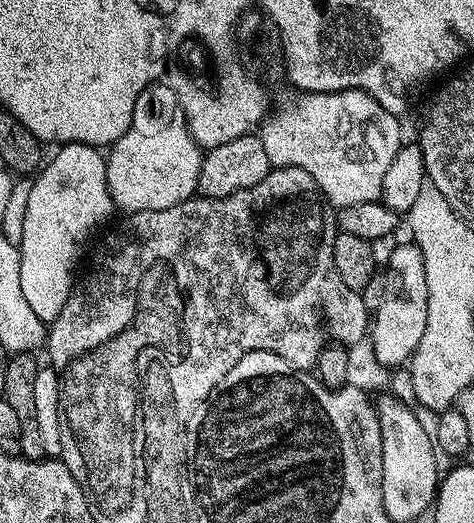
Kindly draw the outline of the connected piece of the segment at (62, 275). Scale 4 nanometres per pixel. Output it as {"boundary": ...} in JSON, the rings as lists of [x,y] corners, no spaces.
{"boundary":[[[68,143],[57,148],[58,151],[54,156],[49,156],[48,162],[33,176],[32,182],[29,184],[29,200],[28,209],[25,210],[23,241],[20,246],[22,252],[22,260],[20,261],[20,289],[24,289],[24,301],[28,301],[28,306],[32,308],[32,313],[36,313],[36,317],[40,317],[43,323],[50,325],[58,318],[58,315],[64,309],[64,305],[68,301],[68,297],[75,290],[76,278],[74,279],[74,270],[78,267],[78,254],[87,246],[88,241],[82,235],[85,235],[88,240],[95,234],[95,231],[110,214],[115,214],[116,208],[114,198],[110,196],[110,190],[106,184],[106,161],[103,152],[96,147],[89,147],[87,143]]]}

